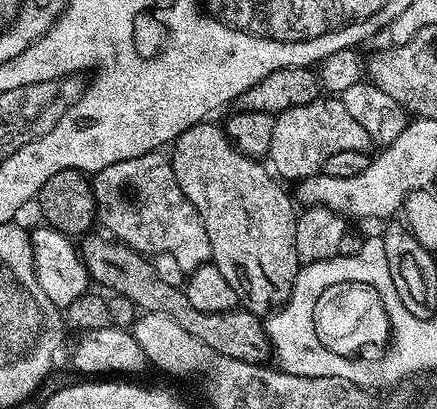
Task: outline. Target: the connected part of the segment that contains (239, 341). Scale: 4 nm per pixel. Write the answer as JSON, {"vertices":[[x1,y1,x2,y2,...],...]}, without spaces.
{"vertices":[[82,236,79,241,81,261,84,263,86,271,89,272,90,282,97,284,98,281,102,285,102,287,100,286,102,290,107,289,105,291,108,291,110,294,126,296,127,299,131,299,131,303,136,305,136,308,141,313,171,315,171,319,175,319,175,323,179,323,179,327,183,327,183,331,188,331,190,335,195,335,195,339,203,339,203,343,207,343,207,347,211,347,211,351,219,351,219,355,227,355,227,359,239,359,243,363,259,365,266,360,265,356,270,356,271,346,269,344,269,337,265,334,262,318,258,314,251,313,249,310,240,307,226,313,204,313,199,311,197,308,191,307,191,299,187,299,184,288,171,283,163,283,159,278,155,277,156,267,148,256,137,253,120,241,110,239,108,236,93,236]]}

